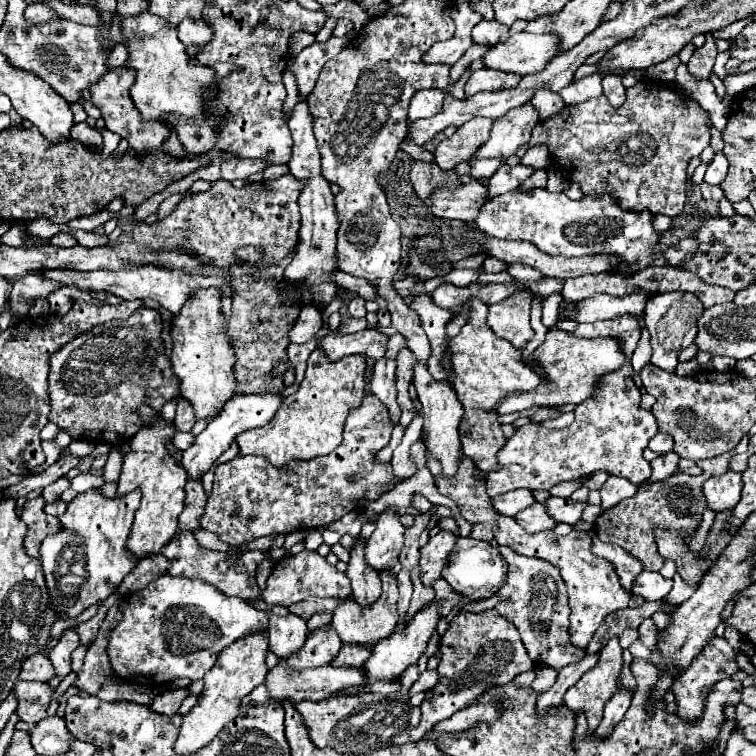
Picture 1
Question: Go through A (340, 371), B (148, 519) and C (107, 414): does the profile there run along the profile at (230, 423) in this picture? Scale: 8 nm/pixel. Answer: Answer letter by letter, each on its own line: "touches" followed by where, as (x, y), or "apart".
A: touches (264, 424)
B: touches (184, 469)
C: apart

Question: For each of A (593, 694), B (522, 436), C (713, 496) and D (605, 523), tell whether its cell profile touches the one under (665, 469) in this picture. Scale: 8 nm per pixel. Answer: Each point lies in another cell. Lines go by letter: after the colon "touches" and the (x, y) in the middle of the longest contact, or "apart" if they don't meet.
A: apart
B: touches (650, 472)
C: apart
D: touches (661, 480)

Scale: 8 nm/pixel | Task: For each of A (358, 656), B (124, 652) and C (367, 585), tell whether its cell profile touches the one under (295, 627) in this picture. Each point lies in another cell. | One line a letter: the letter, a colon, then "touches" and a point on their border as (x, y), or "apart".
A: apart
B: touches (268, 622)
C: apart

